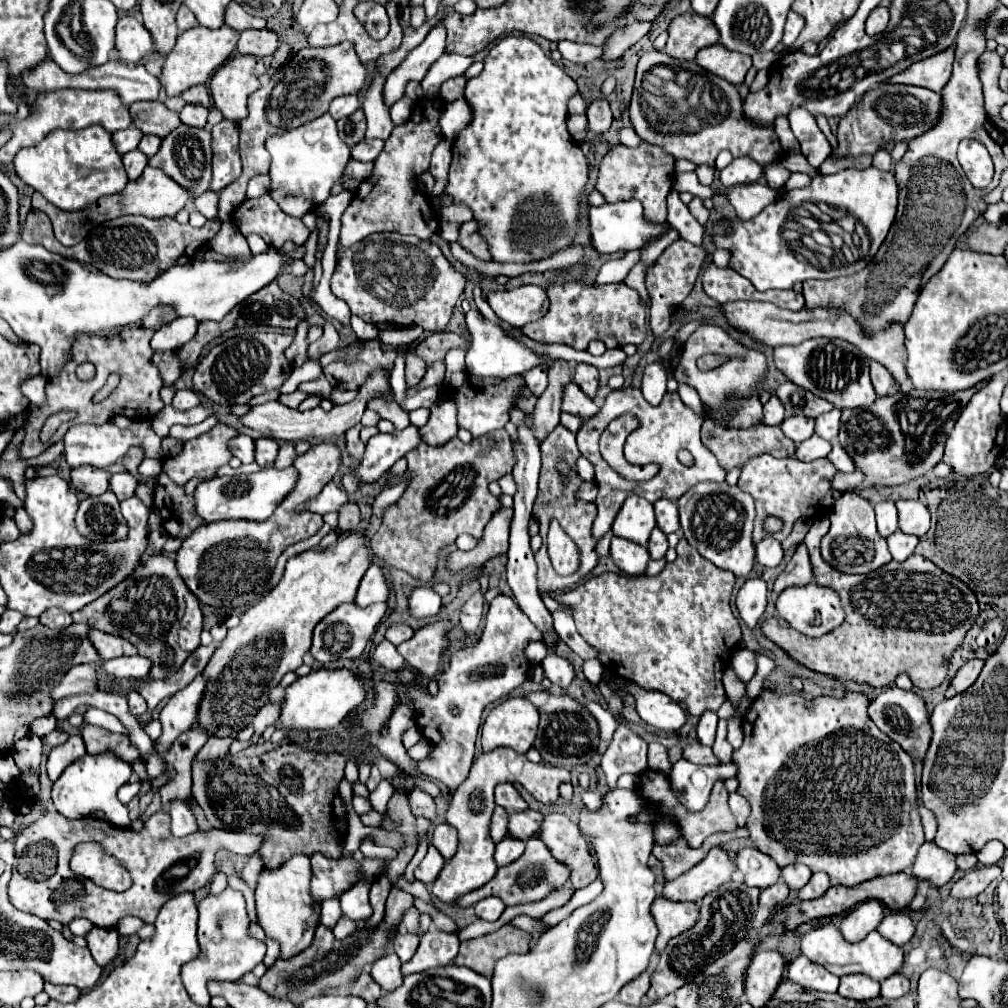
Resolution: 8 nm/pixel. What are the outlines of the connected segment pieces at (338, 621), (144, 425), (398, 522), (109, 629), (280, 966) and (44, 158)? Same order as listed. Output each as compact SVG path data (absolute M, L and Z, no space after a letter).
M355 601L353 603L343 603L341 607L333 609L329 615L325 615L315 631L313 631L313 645L311 645L311 655L319 661L319 663L329 663L329 661L335 661L335 659L357 659L371 635L375 633L377 625L381 623L383 615L387 611L387 601L381 601L381 603L373 603L369 607L359 607Z
M133 421L127 429L119 429L113 423L105 423L105 425L73 425L69 427L69 431L63 437L65 443L65 451L63 457L67 461L69 467L81 467L81 465L91 465L91 467L101 467L105 469L111 463L121 461L121 457L129 451L129 447L139 445L145 449L147 457L153 459L161 459L161 439L155 435L151 421Z
M497 429L489 435L477 437L471 443L463 443L457 437L445 443L443 447L431 447L431 445L417 445L413 451L405 455L409 469L403 475L403 479L411 479L403 497L391 505L385 515L383 523L377 529L377 533L371 539L373 553L387 565L397 567L401 571L407 571L411 577L421 581L431 581L437 565L437 555L443 547L455 543L455 539L463 533L473 535L475 539L483 537L483 529L493 517L493 513L499 511L501 503L497 497L489 493L489 483L501 479L509 471L513 471L513 445L505 429Z
M163 553L149 557L123 583L73 613L73 621L85 621L93 629L129 639L139 649L139 655L153 661L147 679L165 679L173 675L199 647L199 633L203 625L197 597L179 577L173 559Z
M411 837L411 839L407 839L405 847L399 849L397 859L393 859L389 863L389 867L387 867L387 877L389 877L389 883L391 883L391 891L389 891L387 905L385 905L385 919L383 919L383 923L379 927L369 929L369 931L357 929L355 935L339 941L339 939L333 937L331 929L319 925L317 931L315 931L315 939L313 939L311 947L305 949L305 951L301 951L301 955L297 955L293 959L279 959L261 977L259 987L265 993L277 995L277 997L289 997L289 999L295 999L295 997L301 997L301 995L305 995L305 997L317 997L321 993L331 993L331 991L339 991L339 989L347 987L351 981L357 979L357 975L361 973L361 969L367 963L373 963L379 957L383 957L383 953L387 951L387 947L391 943L391 939L387 937L387 927L389 925L399 925L401 915L403 915L403 909L407 909L407 907L413 905L411 893L407 893L401 887L397 887L397 877L405 873L405 867L409 865L409 861L415 855L415 851L417 851L417 841L415 841L415 837Z
M101 125L85 129L53 129L41 143L21 149L15 155L15 171L27 185L63 211L77 211L103 195L119 193L129 181L121 155L113 147L111 133Z

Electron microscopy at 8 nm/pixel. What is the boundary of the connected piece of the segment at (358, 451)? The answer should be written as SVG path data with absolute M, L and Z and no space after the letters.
M357 423L355 427L351 427L347 433L345 433L345 439L347 439L347 451L349 451L349 455L353 457L353 459L361 459L363 457L363 451L365 451L365 445L361 443L361 439L359 439L359 431L361 431L361 423Z

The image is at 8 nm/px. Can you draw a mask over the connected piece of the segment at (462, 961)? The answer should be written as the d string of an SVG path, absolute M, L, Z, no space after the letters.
M503 925L499 931L483 935L479 939L463 941L459 955L455 957L455 965L469 967L485 977L493 975L495 963L509 953L525 953L529 951L531 933L515 929L511 925Z

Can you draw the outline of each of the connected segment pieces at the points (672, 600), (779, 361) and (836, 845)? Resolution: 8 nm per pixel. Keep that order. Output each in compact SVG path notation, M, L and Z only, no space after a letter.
M683 537L677 545L677 553L675 563L665 565L665 569L655 577L603 573L571 589L567 597L565 591L553 593L553 599L563 605L567 603L573 609L579 635L597 649L597 659L607 671L637 683L641 689L665 693L677 703L685 703L691 715L701 715L705 711L717 711L729 699L721 683L721 663L725 669L731 659L731 649L741 639L739 621L733 617L729 607L735 575L703 559Z
M809 339L801 345L775 347L773 361L789 381L809 389L817 397L827 399L839 409L869 407L877 399L869 379L869 359L851 343L841 349L839 339Z
M763 691L753 707L749 709L749 713L743 719L743 731L745 731L745 739L743 745L733 753L733 761L739 767L739 793L751 803L751 815L747 819L747 829L751 833L751 841L755 843L755 847L765 853L771 855L779 867L785 867L789 863L803 863L807 865L811 871L823 871L831 877L831 885L845 885L845 887L855 887L863 881L869 881L873 877L879 875L891 875L891 873L901 873L907 867L913 865L915 855L919 851L919 847L925 843L923 837L923 825L921 825L921 817L917 811L917 789L915 789L915 773L913 773L913 761L911 757L901 749L899 743L895 743L893 739L889 739L885 733L881 733L877 729L877 725L869 719L867 715L867 697L863 693L853 693L847 691L843 699L835 699L829 695L817 697L817 699L803 699L797 693L789 693L789 695L779 695L775 691Z

